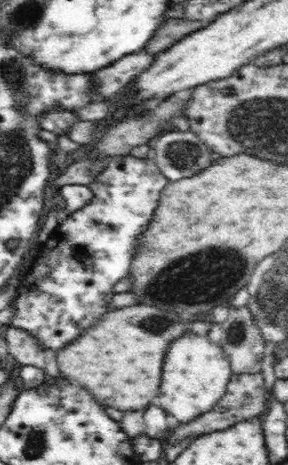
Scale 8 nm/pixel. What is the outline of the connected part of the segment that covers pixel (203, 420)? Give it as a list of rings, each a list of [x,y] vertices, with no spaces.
[[[260,372],[258,373],[241,373],[232,374],[227,389],[225,389],[224,396],[221,397],[219,403],[211,412],[204,413],[203,416],[197,417],[189,424],[177,424],[175,429],[169,437],[167,437],[167,443],[174,444],[189,435],[208,434],[216,431],[223,431],[239,421],[245,421],[245,419],[251,419],[251,417],[258,417],[264,415],[268,410],[269,392],[264,387],[263,376]]]

